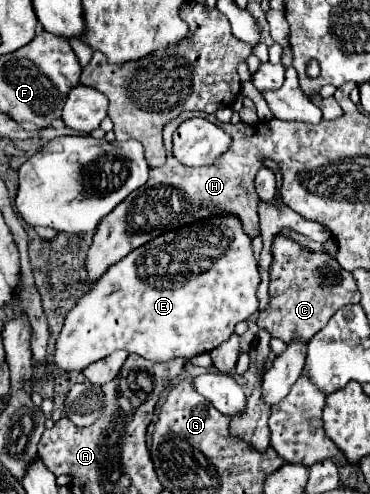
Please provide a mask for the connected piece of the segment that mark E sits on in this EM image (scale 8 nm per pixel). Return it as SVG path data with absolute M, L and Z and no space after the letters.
M219 216L181 230L165 232L113 264L73 306L57 340L53 366L63 370L83 370L115 350L127 350L129 354L139 354L153 362L167 362L173 358L191 360L221 346L229 340L237 322L249 320L249 316L257 312L257 286L259 266L253 258L251 238L243 232L237 218Z

